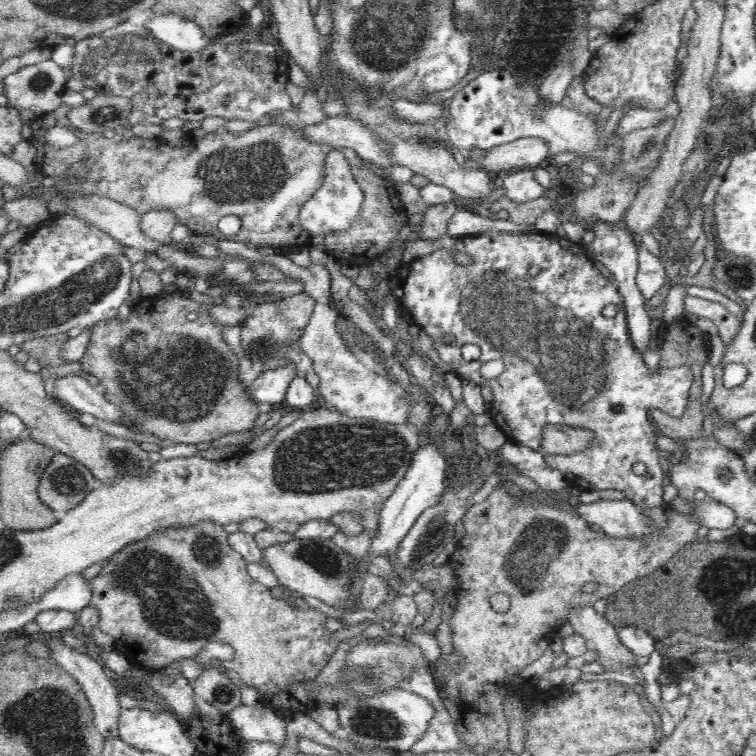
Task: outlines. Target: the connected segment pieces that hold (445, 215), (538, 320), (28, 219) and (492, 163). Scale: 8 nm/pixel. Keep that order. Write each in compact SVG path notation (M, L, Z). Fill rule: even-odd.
M442 203L430 205L430 210L423 215L421 224L417 228L418 239L427 244L434 244L447 234L450 218L458 211L457 204Z
M494 231L480 233L476 236L464 236L458 238L456 242L456 251L458 254L453 257L450 250L436 250L424 260L415 260L408 264L399 274L391 275L389 279L389 288L393 296L404 308L404 312L411 316L417 325L434 340L435 348L439 352L446 364L451 366L451 370L460 378L472 380L479 385L488 385L494 393L493 400L489 405L490 415L503 431L505 436L515 443L528 446L536 451L542 450L542 428L544 424L567 424L568 426L583 426L594 433L595 441L590 448L573 455L551 455L544 452L544 458L547 466L557 469L564 477L570 487L578 487L584 491L590 490L619 490L624 492L626 498L629 498L636 506L663 506L664 494L664 472L663 464L660 464L658 448L654 445L656 433L652 431L652 424L648 420L648 413L651 409L658 409L664 414L680 418L689 403L690 389L693 383L693 372L689 366L682 365L671 369L660 369L652 371L646 367L642 355L634 349L630 341L628 326L626 323L626 309L622 295L618 292L616 284L610 282L602 273L595 268L593 259L583 246L570 242L560 231L548 234L524 234L518 231ZM451 335L454 341L446 342L446 337ZM502 358L505 362L505 369L502 376L486 379L480 374L480 367L490 360ZM614 406L622 406L619 413L614 413ZM637 462L643 462L646 465L646 473L643 475L634 474L632 466Z
M24 195L18 200L5 201L3 212L10 221L16 221L26 227L46 219L49 210L43 198Z
M530 136L495 146L481 158L479 165L497 175L516 166L535 168L545 159L551 159L548 141Z

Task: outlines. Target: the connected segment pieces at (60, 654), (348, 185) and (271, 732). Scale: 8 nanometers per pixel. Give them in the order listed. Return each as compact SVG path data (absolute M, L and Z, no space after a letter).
M41 634L41 641L50 651L50 659L54 660L59 666L68 672L80 687L84 690L87 700L94 712L94 725L96 731L104 736L105 740L119 738L119 716L121 712L120 702L118 702L119 691L111 684L109 678L104 673L101 664L90 658L85 653L78 651L71 645L66 645L64 641L55 634Z
M335 148L327 156L324 183L312 198L302 206L300 218L298 218L302 228L310 232L312 236L321 236L325 240L332 235L348 232L360 215L361 205L364 201L363 191L355 180L345 152Z
M266 704L254 708L241 705L231 712L231 719L245 741L270 742L280 750L288 744L288 728L284 718Z

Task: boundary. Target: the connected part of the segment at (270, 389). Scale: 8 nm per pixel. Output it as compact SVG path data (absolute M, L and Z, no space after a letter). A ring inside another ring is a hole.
M288 361L285 368L264 371L251 385L246 385L244 393L254 403L264 402L277 407L282 406L288 385L296 377L296 365Z

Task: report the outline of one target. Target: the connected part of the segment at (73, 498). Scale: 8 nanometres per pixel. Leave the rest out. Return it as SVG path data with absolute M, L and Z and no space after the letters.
M57 453L41 478L38 498L61 515L76 508L85 496L100 485L86 466L67 454Z

